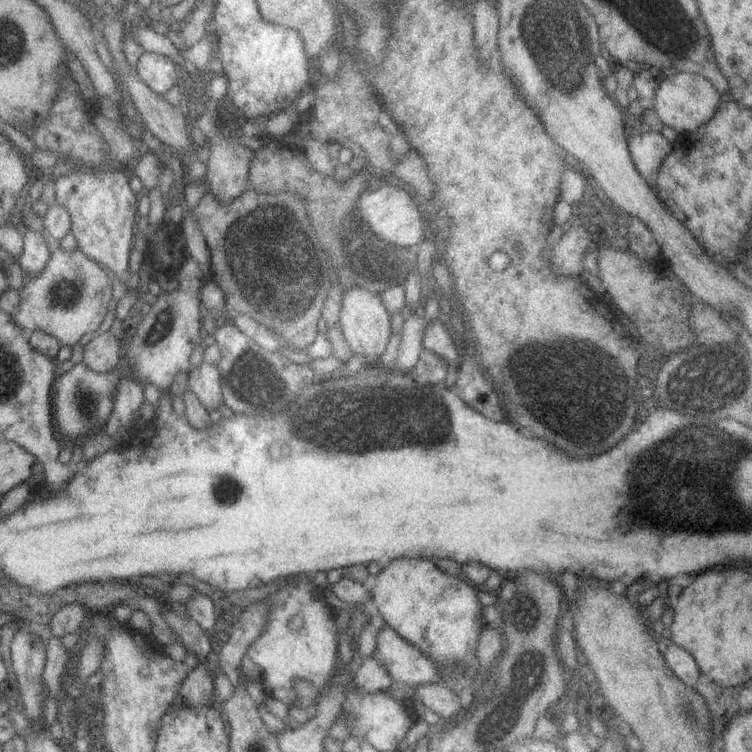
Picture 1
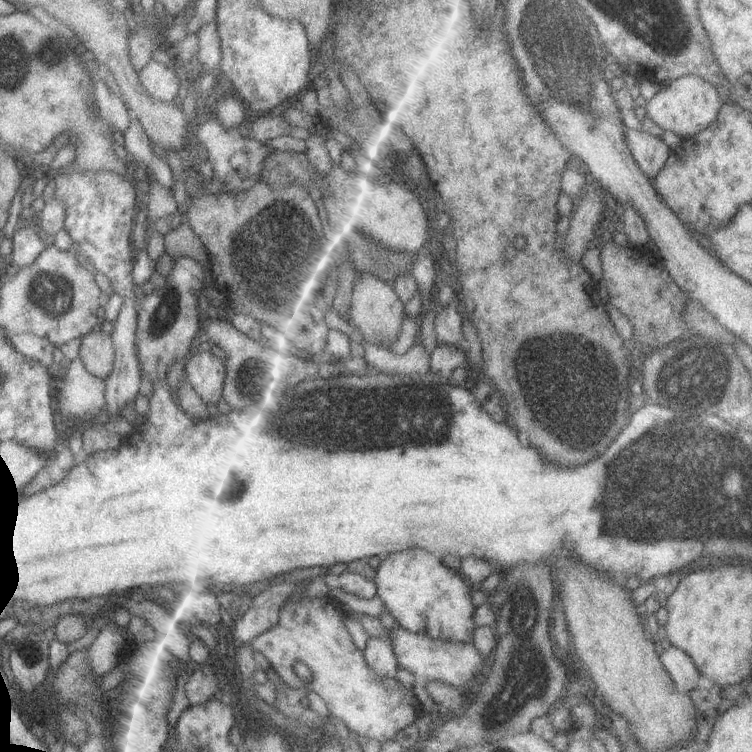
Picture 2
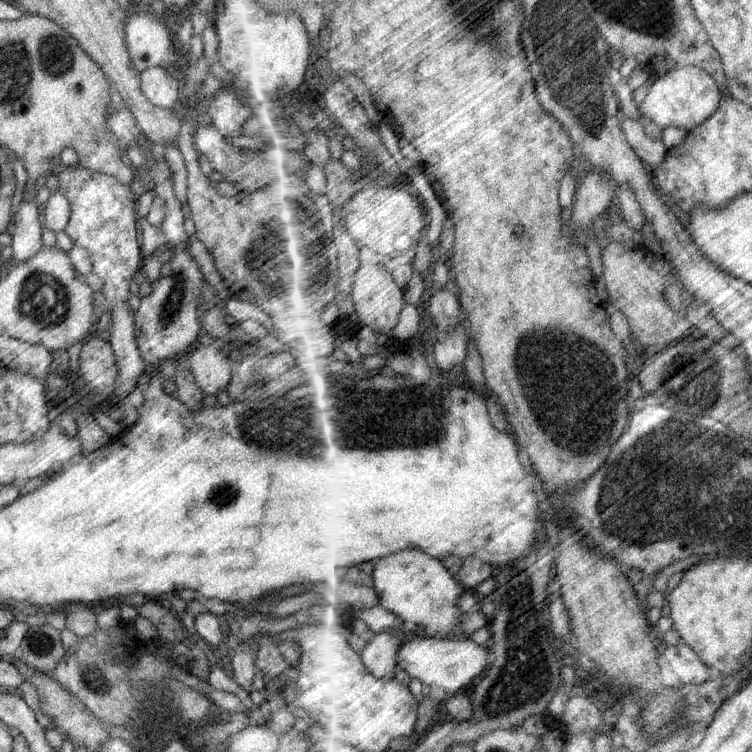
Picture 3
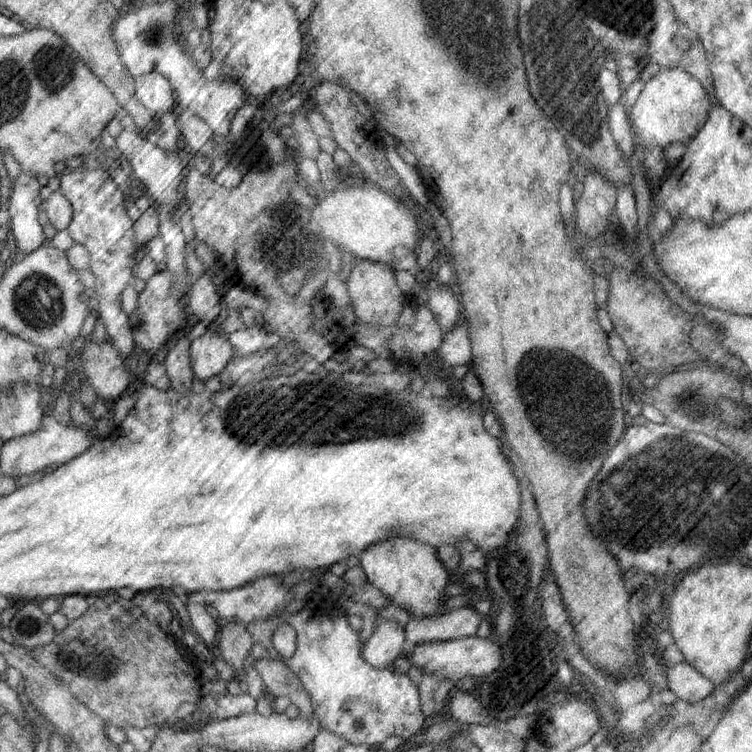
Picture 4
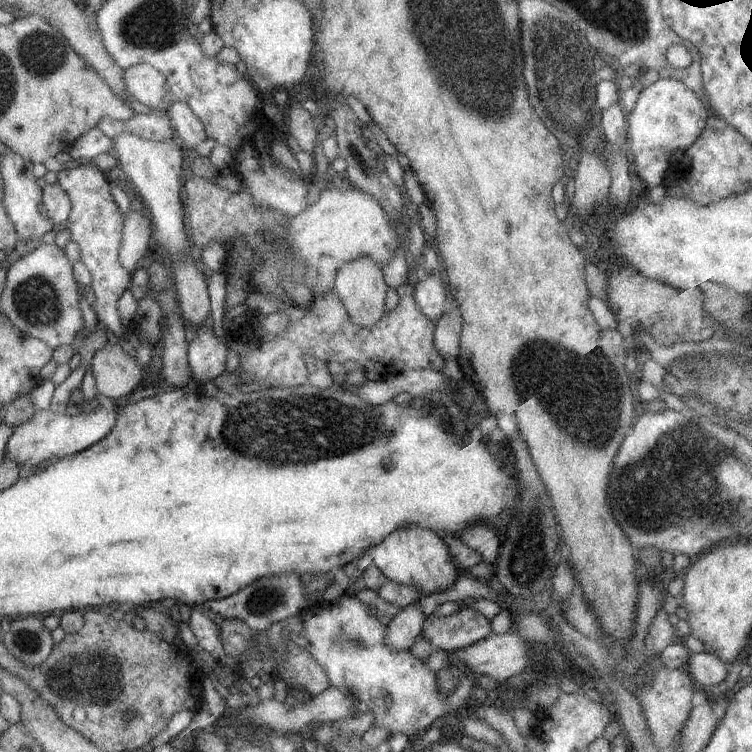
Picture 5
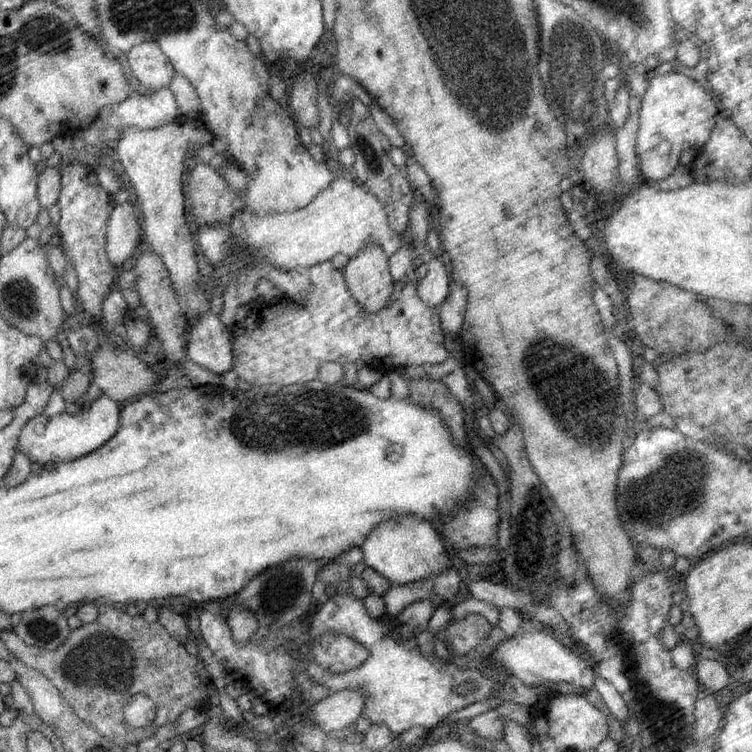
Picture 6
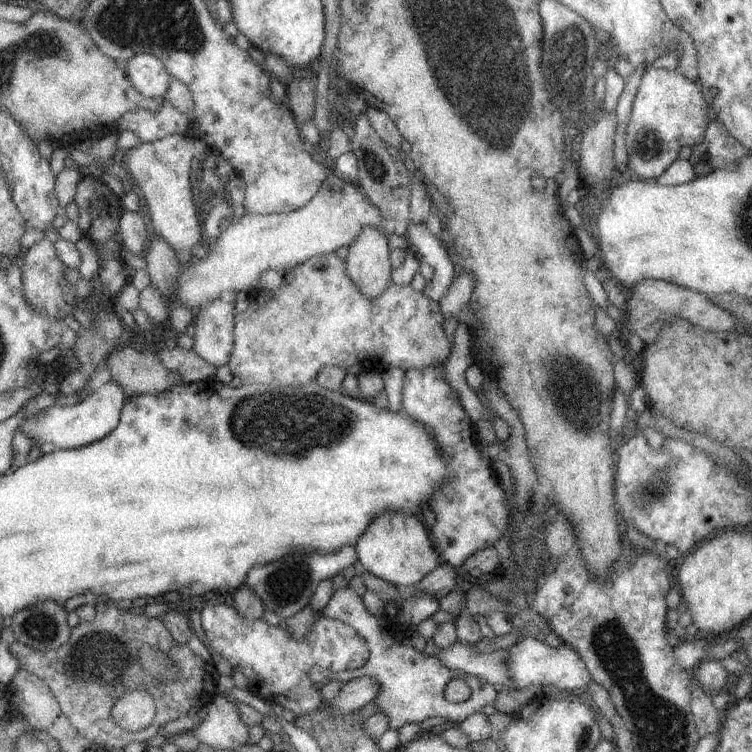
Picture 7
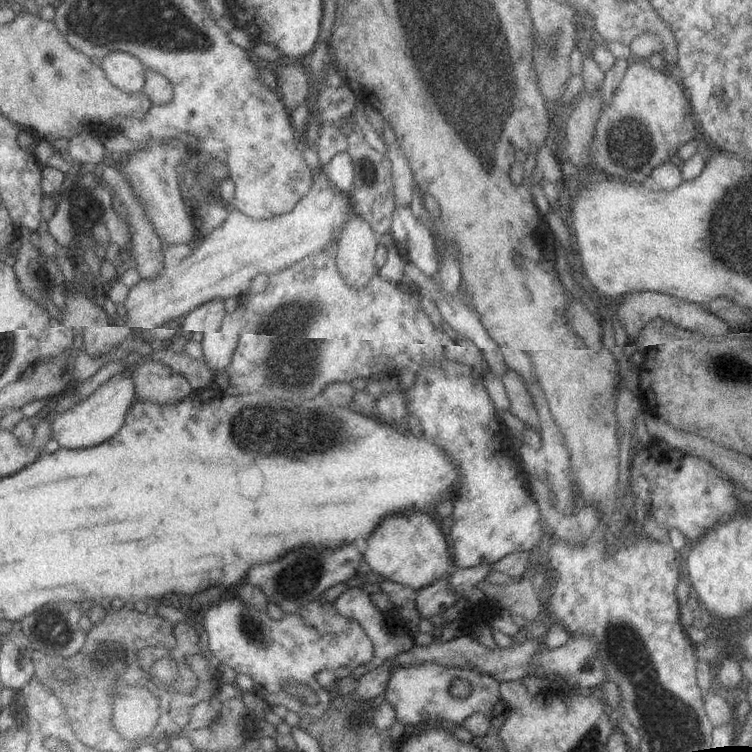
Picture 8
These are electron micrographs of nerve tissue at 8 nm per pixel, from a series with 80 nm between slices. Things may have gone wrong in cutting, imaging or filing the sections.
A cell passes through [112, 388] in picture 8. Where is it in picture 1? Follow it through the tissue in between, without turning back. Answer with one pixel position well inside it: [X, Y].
[6, 465]

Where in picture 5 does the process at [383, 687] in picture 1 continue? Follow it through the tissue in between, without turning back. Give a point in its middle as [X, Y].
[405, 628]

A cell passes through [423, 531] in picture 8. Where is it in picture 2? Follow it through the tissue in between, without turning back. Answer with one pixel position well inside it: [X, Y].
[422, 595]

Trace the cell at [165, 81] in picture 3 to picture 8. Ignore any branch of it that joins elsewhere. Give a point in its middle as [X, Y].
[121, 70]

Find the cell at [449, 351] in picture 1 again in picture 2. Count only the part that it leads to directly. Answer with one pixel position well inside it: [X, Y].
[448, 324]

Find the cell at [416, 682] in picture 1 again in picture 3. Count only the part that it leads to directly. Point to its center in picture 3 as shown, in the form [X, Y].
[452, 664]

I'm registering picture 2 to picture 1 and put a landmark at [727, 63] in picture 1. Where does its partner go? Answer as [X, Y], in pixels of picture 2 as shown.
[734, 70]

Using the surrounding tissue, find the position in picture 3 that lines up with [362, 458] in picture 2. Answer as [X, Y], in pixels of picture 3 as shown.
[363, 459]

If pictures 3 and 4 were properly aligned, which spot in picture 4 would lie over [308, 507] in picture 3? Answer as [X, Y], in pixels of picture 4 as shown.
[295, 495]

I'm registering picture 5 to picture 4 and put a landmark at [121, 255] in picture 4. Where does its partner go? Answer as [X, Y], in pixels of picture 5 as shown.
[119, 255]

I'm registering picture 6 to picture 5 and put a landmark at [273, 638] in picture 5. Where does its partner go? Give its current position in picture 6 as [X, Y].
[277, 638]

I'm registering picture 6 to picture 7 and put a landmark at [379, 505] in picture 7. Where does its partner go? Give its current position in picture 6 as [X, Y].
[382, 497]

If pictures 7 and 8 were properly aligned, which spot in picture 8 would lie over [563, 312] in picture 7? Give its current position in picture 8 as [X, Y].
[549, 316]

